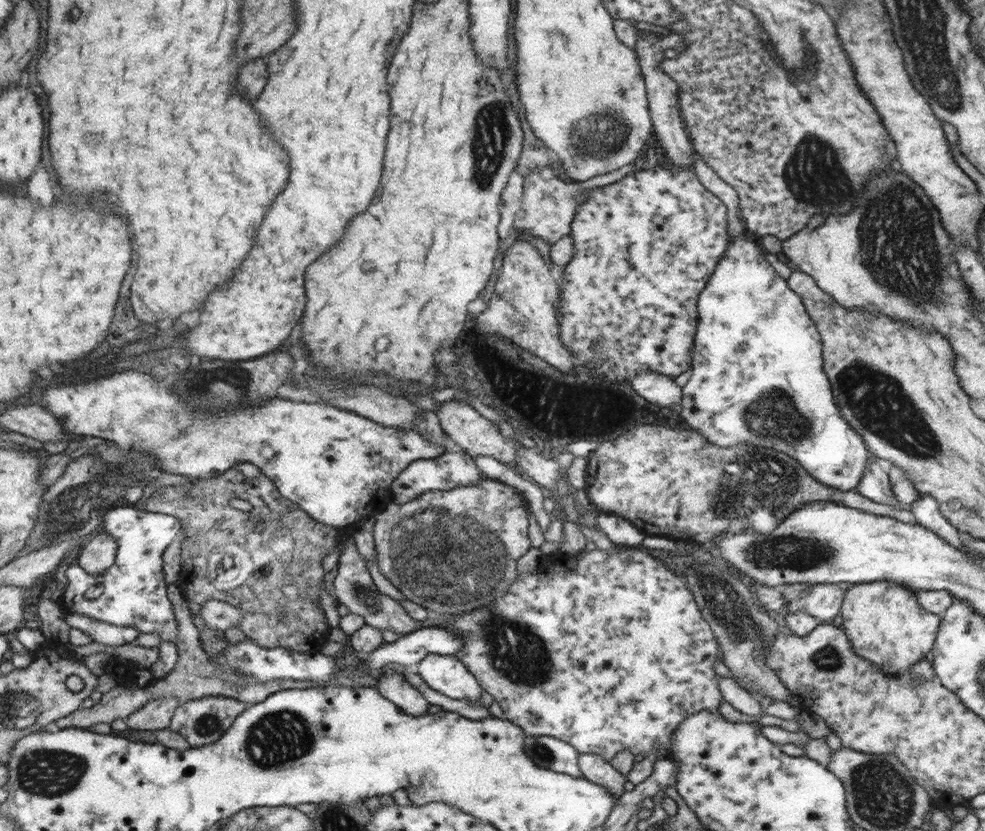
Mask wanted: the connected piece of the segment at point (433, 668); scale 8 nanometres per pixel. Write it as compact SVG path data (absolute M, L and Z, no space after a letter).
M428 653L419 664L417 673L424 679L427 687L456 700L466 698L467 700L473 700L473 702L479 702L483 690L479 679L474 678L466 663L456 655Z

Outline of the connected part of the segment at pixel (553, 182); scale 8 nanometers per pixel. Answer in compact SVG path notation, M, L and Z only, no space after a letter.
M627 164L614 172L594 176L590 180L580 182L573 180L571 182L563 181L555 177L554 179L545 180L541 177L540 171L531 170L523 179L523 199L521 209L517 212L514 221L516 230L526 231L534 236L545 240L547 244L553 245L562 237L566 237L572 233L572 222L577 217L577 196L581 194L584 188L603 187L621 178L624 178L628 173L632 173L636 166Z

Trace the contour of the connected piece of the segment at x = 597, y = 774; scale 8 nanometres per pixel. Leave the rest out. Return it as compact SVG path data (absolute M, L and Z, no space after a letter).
M579 753L579 766L583 771L584 778L600 787L608 788L616 799L625 794L624 784L627 782L627 775L622 775L610 765L609 761L601 756L592 753Z

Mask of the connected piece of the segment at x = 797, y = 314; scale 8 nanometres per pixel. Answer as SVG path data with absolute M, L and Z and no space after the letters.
M745 233L733 237L728 253L722 261L716 266L712 275L712 286L700 293L700 334L695 336L696 350L692 357L692 376L682 389L683 397L681 398L680 416L685 420L685 425L690 429L699 431L700 434L707 437L708 442L720 447L734 447L740 445L757 445L780 453L788 454L800 462L816 479L826 486L838 490L852 490L858 488L863 474L866 473L870 460L874 457L863 438L846 422L841 415L834 395L831 391L831 384L828 375L823 370L823 344L820 334L816 330L815 321L808 315L803 299L795 290L792 290L790 284L786 284L784 278L774 272L774 268L768 264L764 258L762 250L746 238Z

